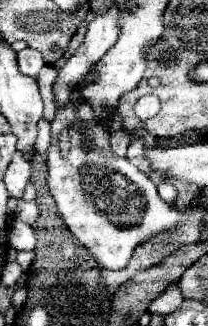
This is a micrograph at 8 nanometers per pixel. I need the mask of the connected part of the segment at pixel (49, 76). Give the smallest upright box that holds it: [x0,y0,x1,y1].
[36,64,59,122]

